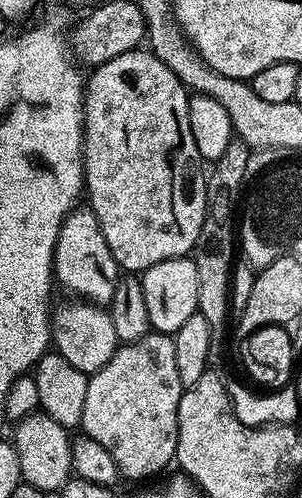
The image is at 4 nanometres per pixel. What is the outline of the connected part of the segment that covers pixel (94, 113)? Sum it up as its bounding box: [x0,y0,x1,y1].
[82,47,206,275]

